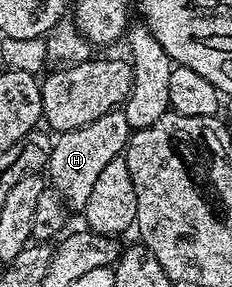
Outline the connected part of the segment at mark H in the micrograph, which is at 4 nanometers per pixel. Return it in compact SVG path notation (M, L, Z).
M117 109L98 117L98 121L90 121L90 125L82 125L82 129L62 131L55 136L46 175L51 186L73 212L83 212L86 201L90 201L90 193L94 190L98 173L102 173L108 162L123 156L132 132L123 110Z

